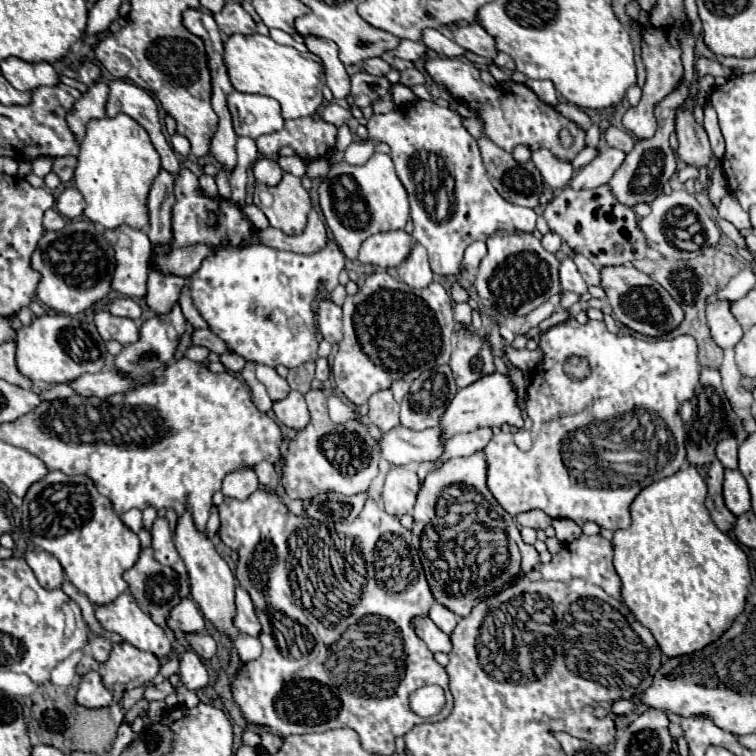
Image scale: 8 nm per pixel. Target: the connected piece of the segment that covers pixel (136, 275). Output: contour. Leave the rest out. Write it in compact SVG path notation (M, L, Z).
M121 225L103 235L113 245L117 259L113 289L125 297L145 297L147 275L153 261L153 245L147 233Z

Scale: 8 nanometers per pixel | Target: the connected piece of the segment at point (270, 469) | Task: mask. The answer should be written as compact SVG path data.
M263 461L263 463L259 463L259 465L255 467L255 473L257 473L257 477L259 477L259 483L265 485L267 491L275 491L275 489L279 487L279 475L277 475L277 471L275 471L275 465Z

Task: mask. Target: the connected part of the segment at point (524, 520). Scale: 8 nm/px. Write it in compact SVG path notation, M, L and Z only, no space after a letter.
M535 509L535 511L527 511L527 513L521 513L515 517L515 521L523 527L531 527L531 529L547 529L551 525L551 517L545 515L543 511Z

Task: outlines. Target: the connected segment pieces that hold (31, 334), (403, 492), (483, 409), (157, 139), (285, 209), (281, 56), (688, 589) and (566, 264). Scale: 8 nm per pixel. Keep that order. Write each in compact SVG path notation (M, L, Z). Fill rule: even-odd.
M41 315L35 317L29 327L23 327L17 331L17 367L19 371L29 377L33 383L69 383L81 377L83 373L95 373L105 367L107 361L107 349L105 341L97 333L93 323L81 321L77 317L69 315Z
M409 467L391 469L383 487L385 511L395 517L411 513L417 493L419 493L419 479L413 469Z
M493 373L487 375L479 381L475 381L473 385L459 389L457 395L453 397L453 401L449 403L449 407L445 409L445 413L441 415L439 427L441 427L441 443L445 443L447 439L451 439L457 433L467 433L479 427L501 427L501 425L515 425L515 427L523 427L523 419L519 413L519 407L515 405L515 385L509 381L507 375L501 373Z
M115 79L109 85L109 101L107 101L107 115L115 117L117 113L125 113L131 119L135 119L139 125L143 125L155 145L155 149L161 155L161 165L167 173L171 173L173 177L177 177L181 165L179 159L175 155L175 151L171 149L171 145L165 141L163 133L161 133L161 123L159 123L159 113L157 113L157 105L155 99L151 97L149 91L123 81L123 79Z
M285 173L277 187L257 185L253 203L267 215L271 227L283 233L297 235L307 225L307 213L311 209L309 193L303 189L301 179L291 173Z
M259 33L231 35L225 43L225 65L233 87L241 93L259 93L279 101L283 119L311 117L323 103L325 75L321 60L311 52L301 53L293 47L279 45Z
M683 465L675 475L671 477L665 477L661 481L655 481L653 485L647 485L635 499L633 499L633 505L631 505L631 527L627 529L619 529L615 531L615 537L613 537L613 565L615 565L615 571L617 575L621 577L621 583L623 583L623 601L625 605L633 611L635 619L645 625L653 637L657 639L661 651L667 655L667 657L677 657L677 655L689 655L689 653L695 653L699 649L703 649L705 645L713 643L729 625L731 621L741 613L741 609L745 607L745 597L747 597L747 587L751 583L751 573L749 573L749 561L747 561L747 555L743 553L743 549L723 531L719 531L719 527L713 523L707 507L705 507L705 497L707 497L707 485L703 481L703 477L699 475L699 471L693 467L693 465Z
M567 257L565 261L561 261L561 267L559 267L559 273L561 273L561 287L565 291L571 291L571 293L587 293L587 285L579 273L579 269L573 265L573 261Z

